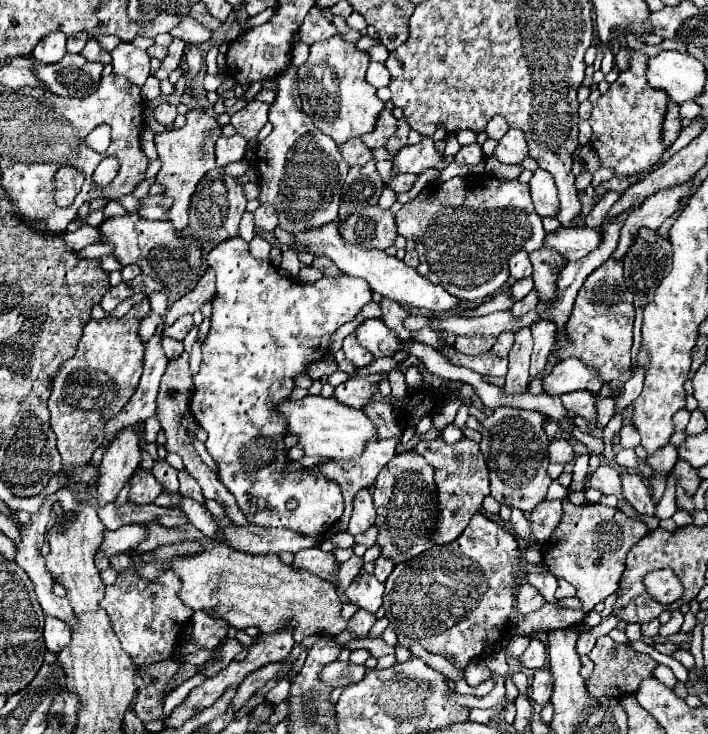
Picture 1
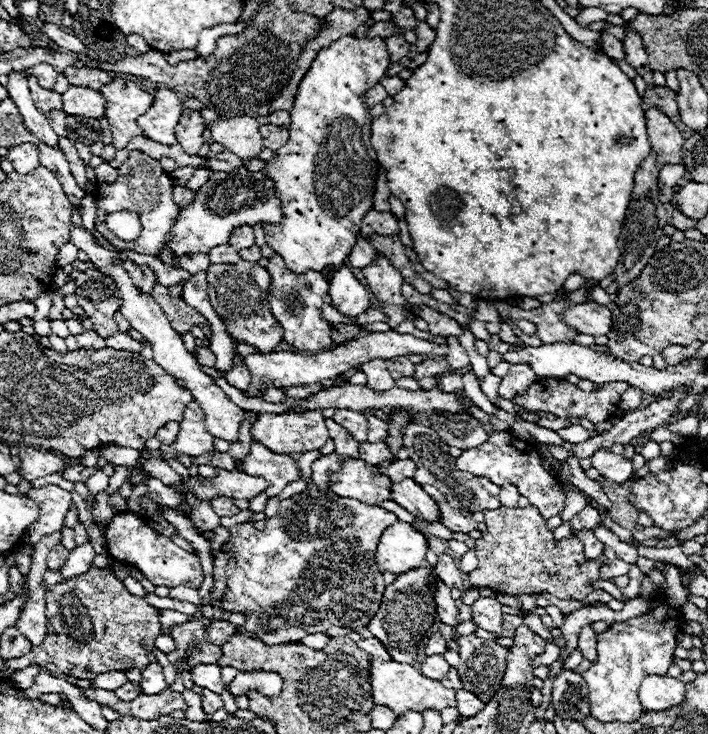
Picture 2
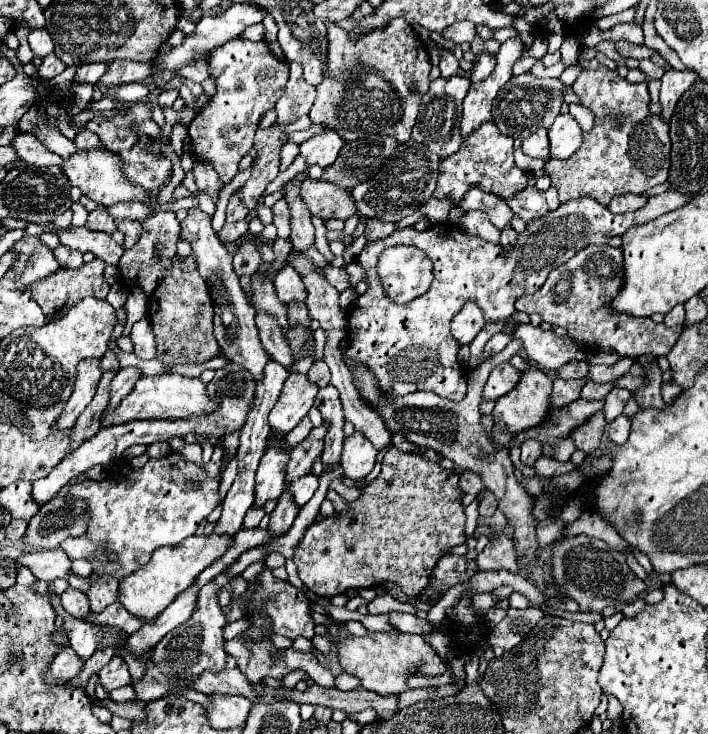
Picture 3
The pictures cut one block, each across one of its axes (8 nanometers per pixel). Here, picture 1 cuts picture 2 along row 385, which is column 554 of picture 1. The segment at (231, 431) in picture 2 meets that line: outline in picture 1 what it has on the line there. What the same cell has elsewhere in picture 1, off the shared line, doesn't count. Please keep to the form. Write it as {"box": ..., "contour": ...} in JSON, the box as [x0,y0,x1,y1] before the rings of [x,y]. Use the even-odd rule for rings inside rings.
{"box":[530,170,558,216],"contour":[[[536,170],[530,180],[530,192],[534,200],[534,208],[540,216],[556,216],[558,214],[558,190],[554,186],[554,178],[546,170]]]}

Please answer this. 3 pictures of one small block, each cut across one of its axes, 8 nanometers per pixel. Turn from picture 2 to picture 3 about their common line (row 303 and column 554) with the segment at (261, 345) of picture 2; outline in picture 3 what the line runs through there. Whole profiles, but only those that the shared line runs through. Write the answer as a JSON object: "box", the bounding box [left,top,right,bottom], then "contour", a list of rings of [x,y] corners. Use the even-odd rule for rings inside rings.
{"box":[348,190,692,402],"contour":[[[668,190],[652,196],[648,204],[636,212],[614,214],[600,202],[594,202],[592,196],[582,196],[560,204],[554,212],[546,212],[544,216],[530,220],[524,232],[520,232],[518,242],[508,252],[500,244],[462,232],[452,222],[442,222],[440,226],[426,228],[424,232],[404,228],[382,242],[368,242],[358,256],[358,262],[366,268],[370,288],[354,302],[348,316],[348,356],[358,362],[366,362],[366,366],[374,370],[382,390],[390,390],[394,394],[430,390],[442,398],[458,402],[466,394],[466,374],[462,364],[456,360],[460,344],[450,334],[450,320],[466,300],[476,300],[486,322],[495,323],[500,318],[504,320],[514,314],[514,302],[522,294],[532,294],[532,290],[538,290],[550,270],[570,260],[578,250],[588,244],[606,244],[612,236],[622,236],[630,226],[646,224],[666,212],[678,210],[692,198],[692,192],[682,194],[678,190]],[[398,244],[420,248],[434,264],[434,280],[430,290],[408,304],[392,302],[384,294],[378,280],[378,256],[386,248]]]}

